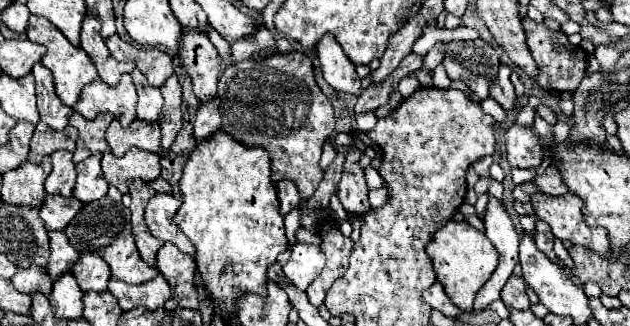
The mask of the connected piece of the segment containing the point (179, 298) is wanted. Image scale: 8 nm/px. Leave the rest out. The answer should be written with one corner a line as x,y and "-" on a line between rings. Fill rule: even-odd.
165,244
157,252
155,266
171,286
171,298
165,302
165,308
195,310
199,306
199,294
195,286
195,260
189,254
179,252
175,244

